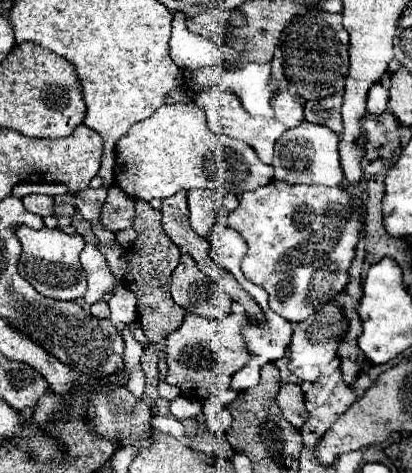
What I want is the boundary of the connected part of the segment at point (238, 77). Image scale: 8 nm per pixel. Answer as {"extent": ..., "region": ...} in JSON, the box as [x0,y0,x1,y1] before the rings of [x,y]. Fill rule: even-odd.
{"extent":[221,62,277,118],"region":[[[249,62],[237,70],[225,70],[221,86],[225,86],[239,98],[241,108],[249,116],[271,118],[275,114],[271,98],[277,86],[271,76],[271,64]]]}

